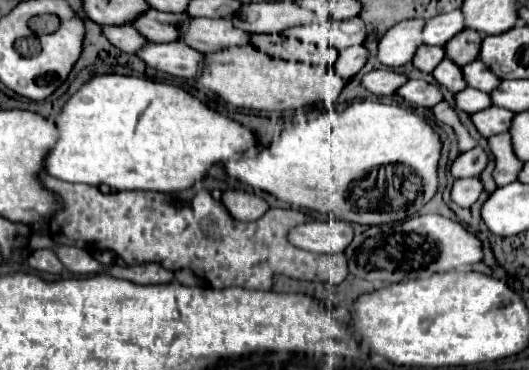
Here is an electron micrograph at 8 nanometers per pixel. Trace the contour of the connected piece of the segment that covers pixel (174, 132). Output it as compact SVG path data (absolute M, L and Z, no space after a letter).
M104 74L104 76L96 76L92 78L90 82L86 82L68 102L66 106L62 108L62 112L54 118L58 130L60 130L60 140L56 142L56 146L50 150L50 154L46 156L44 160L44 166L46 166L46 172L54 178L60 178L60 180L66 180L66 182L78 182L78 184L90 184L90 186L100 186L100 184L106 184L110 186L110 190L154 190L154 192L182 192L182 190L188 190L192 188L196 182L204 180L210 166L220 162L222 158L226 158L226 154L244 154L244 152L250 152L258 146L258 140L256 140L256 134L246 128L244 124L208 108L202 100L198 100L196 96L192 96L190 92L178 88L178 86L172 86L172 84L166 84L166 82L152 82L152 80L146 80L146 78L136 78L136 76L120 76L120 74Z

